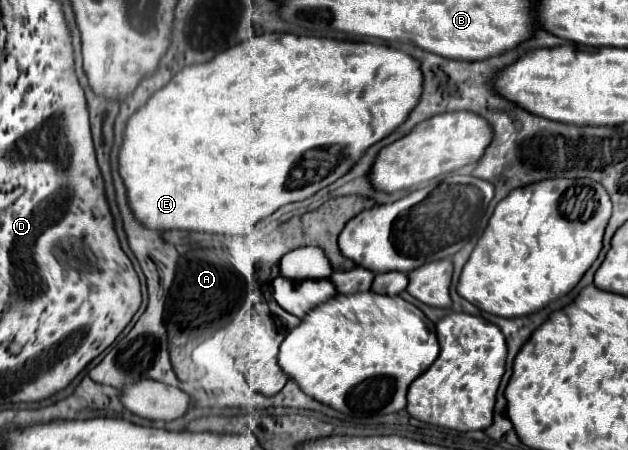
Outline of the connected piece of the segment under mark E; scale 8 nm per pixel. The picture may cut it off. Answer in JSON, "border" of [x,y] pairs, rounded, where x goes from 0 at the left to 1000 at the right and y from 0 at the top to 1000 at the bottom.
{"border":[[[433,71],[417,80],[401,80],[360,116],[344,120],[334,138],[296,147],[287,156],[261,196],[245,204],[232,236],[226,236],[201,276],[197,320],[191,333],[191,391],[197,396],[204,422],[204,453],[213,467],[217,484],[226,489],[236,507],[248,511],[309,511],[309,516],[334,516],[334,520],[366,520],[385,524],[408,493],[439,471],[446,458],[487,444],[500,436],[506,422],[525,413],[548,387],[554,387],[564,364],[580,347],[580,338],[624,298],[637,276],[643,276],[646,258],[666,231],[666,213],[672,204],[672,156],[659,124],[643,111],[631,111],[611,98],[592,93],[564,93],[564,89],[529,89],[529,84],[503,84],[503,80],[471,80],[455,71]]]}

